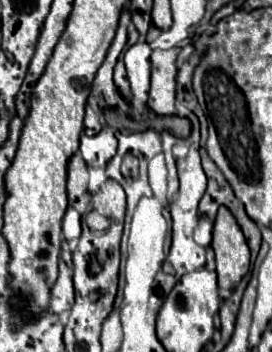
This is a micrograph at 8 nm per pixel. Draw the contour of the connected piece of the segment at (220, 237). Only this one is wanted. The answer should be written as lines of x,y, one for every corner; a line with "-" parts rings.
224,205
218,209
212,235
218,285
234,289
250,269
250,249
238,221

